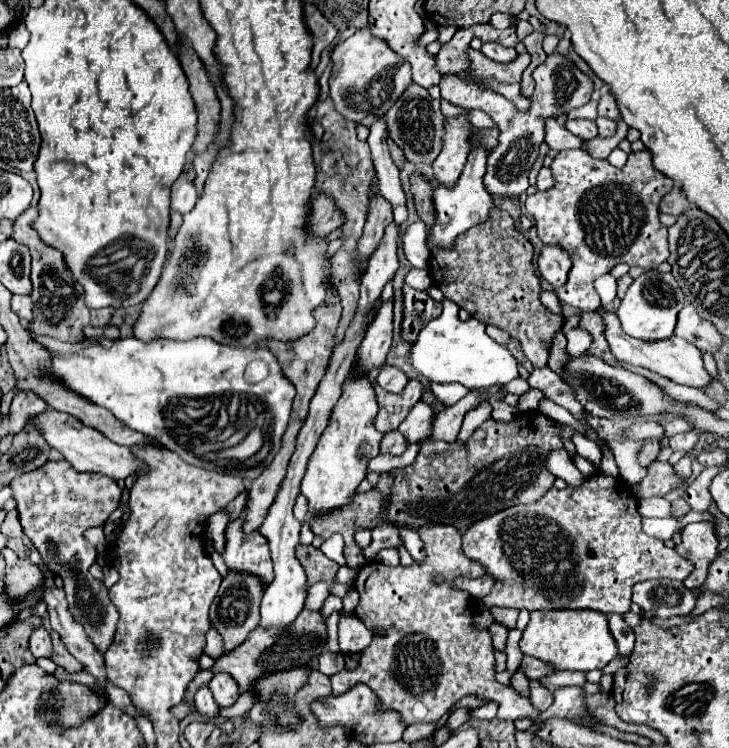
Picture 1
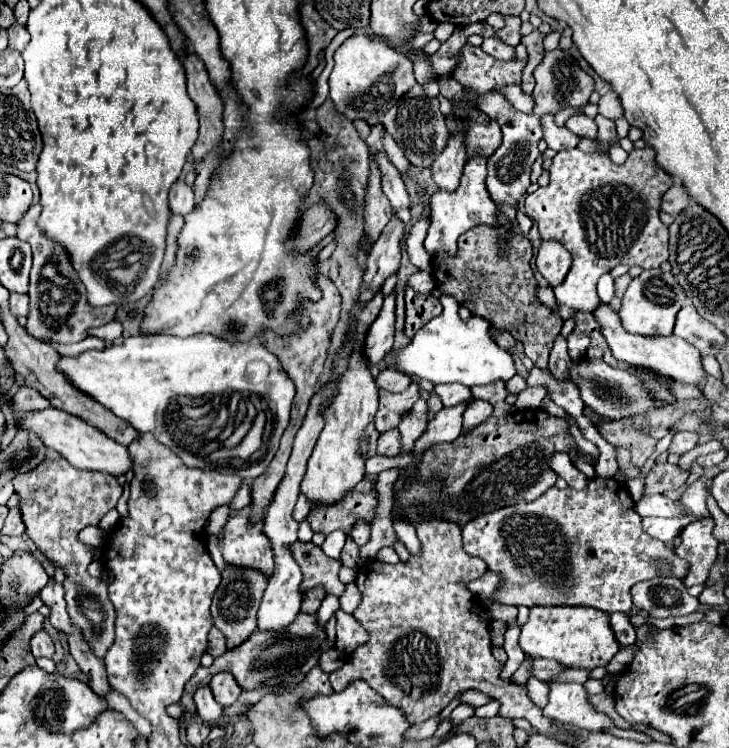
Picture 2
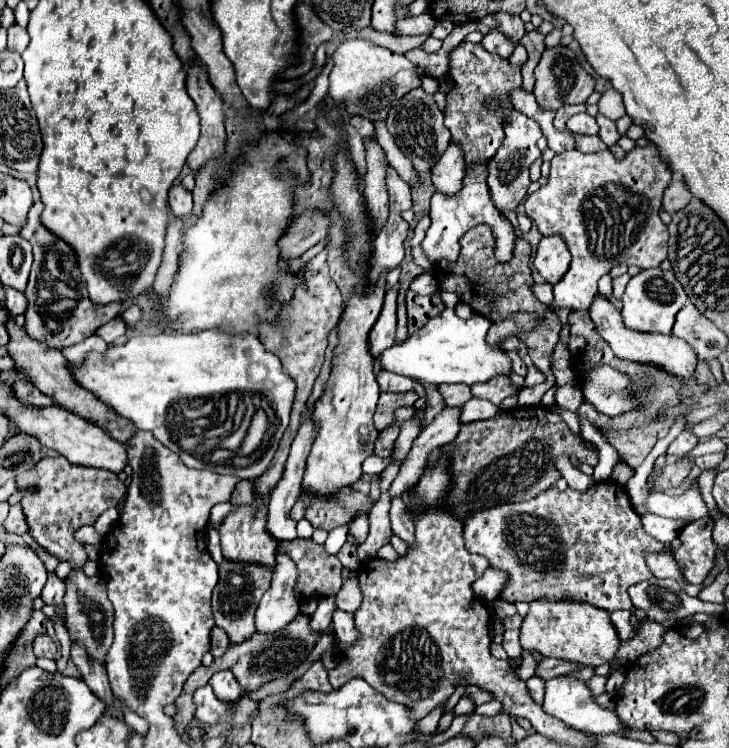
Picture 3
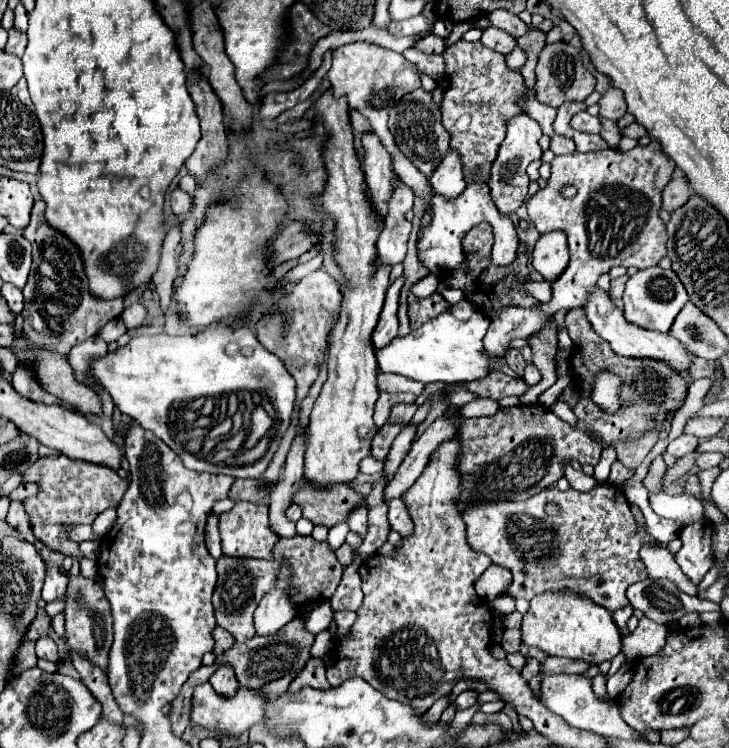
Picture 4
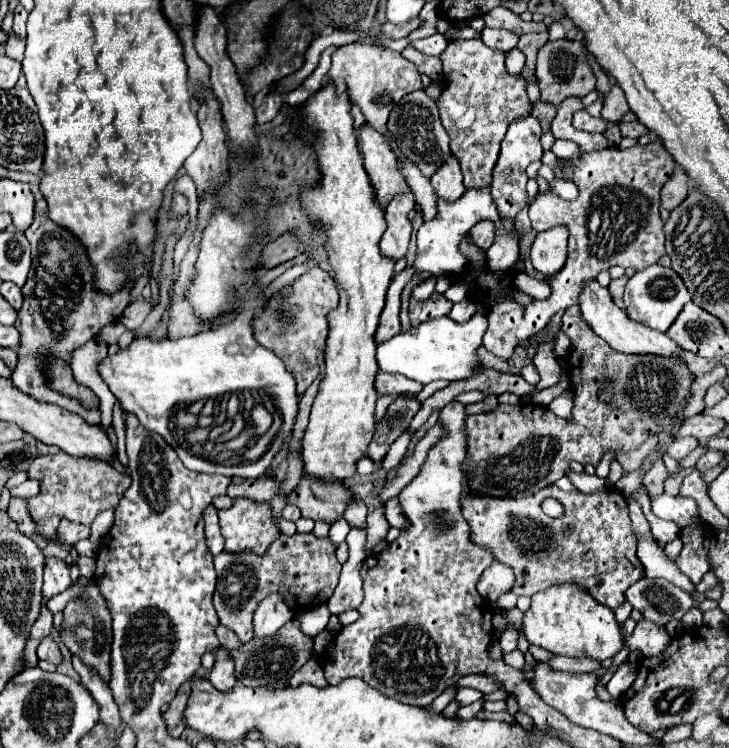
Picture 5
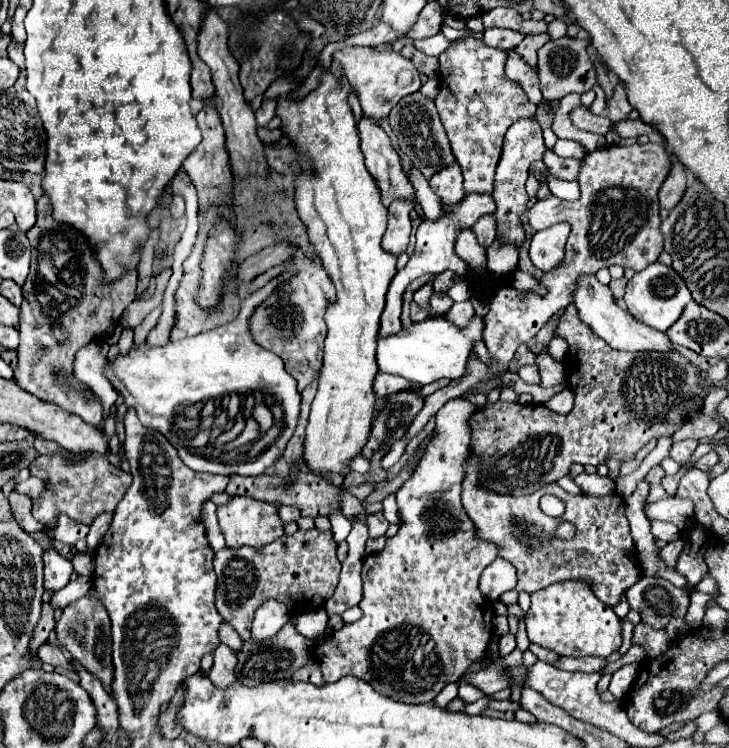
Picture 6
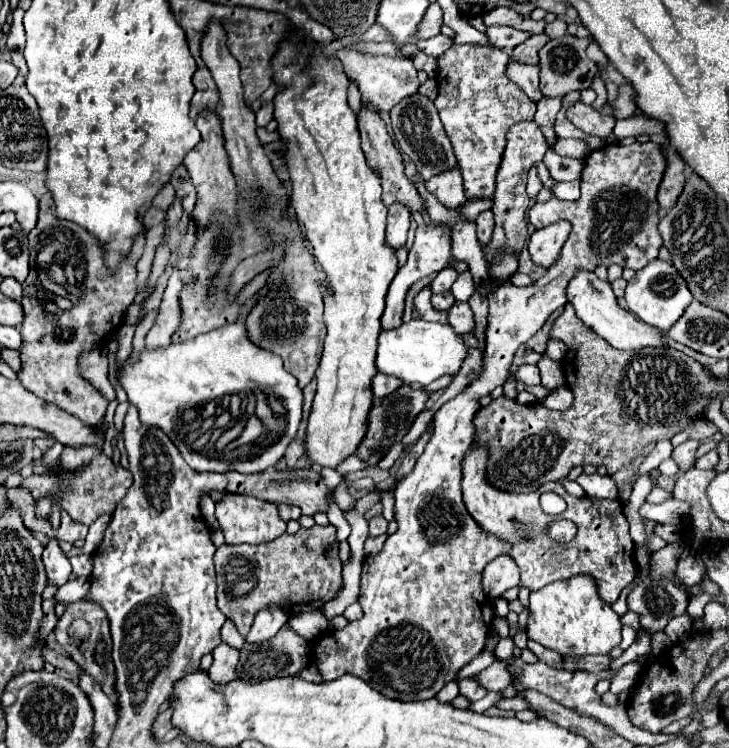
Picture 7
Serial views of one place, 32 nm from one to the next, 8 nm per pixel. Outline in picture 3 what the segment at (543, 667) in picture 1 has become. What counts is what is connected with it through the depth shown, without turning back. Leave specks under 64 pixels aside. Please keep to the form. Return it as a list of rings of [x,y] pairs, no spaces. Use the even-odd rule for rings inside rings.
[[[542,658],[538,660],[538,666],[536,666],[536,676],[542,678],[542,680],[548,680],[548,678],[554,678],[554,676],[560,676],[560,674],[568,674],[572,670],[578,670],[580,666],[572,664],[572,662],[564,662],[564,660],[556,660],[556,658]]]

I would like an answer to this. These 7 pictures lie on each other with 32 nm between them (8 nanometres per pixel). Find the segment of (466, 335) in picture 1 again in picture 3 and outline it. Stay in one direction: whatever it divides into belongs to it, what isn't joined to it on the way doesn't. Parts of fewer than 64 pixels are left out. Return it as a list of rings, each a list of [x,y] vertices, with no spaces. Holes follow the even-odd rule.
[[[441,292],[440,296],[445,306],[444,312],[432,318],[424,328],[414,332],[404,344],[394,344],[392,348],[388,348],[380,356],[382,368],[436,386],[446,382],[460,382],[472,386],[476,382],[488,382],[496,376],[510,376],[512,362],[508,352],[494,348],[486,342],[488,320],[478,314],[474,314],[470,320],[462,320],[454,312],[460,301],[459,296],[454,292]]]

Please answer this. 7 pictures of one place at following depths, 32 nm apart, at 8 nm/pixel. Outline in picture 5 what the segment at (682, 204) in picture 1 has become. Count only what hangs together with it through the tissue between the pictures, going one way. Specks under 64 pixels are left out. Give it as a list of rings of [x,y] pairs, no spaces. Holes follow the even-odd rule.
[[[676,166],[670,180],[662,188],[662,208],[674,210],[680,202],[684,202],[686,196],[688,196],[688,176],[680,166]]]

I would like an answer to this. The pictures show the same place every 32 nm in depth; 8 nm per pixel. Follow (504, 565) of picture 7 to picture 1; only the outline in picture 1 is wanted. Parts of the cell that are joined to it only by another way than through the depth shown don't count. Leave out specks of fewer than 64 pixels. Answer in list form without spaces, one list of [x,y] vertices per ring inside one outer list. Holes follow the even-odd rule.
[[[458,576],[458,580],[454,580],[454,586],[468,592],[472,598],[484,598],[490,590],[492,590],[494,580],[490,576],[482,576],[482,578],[462,578]]]

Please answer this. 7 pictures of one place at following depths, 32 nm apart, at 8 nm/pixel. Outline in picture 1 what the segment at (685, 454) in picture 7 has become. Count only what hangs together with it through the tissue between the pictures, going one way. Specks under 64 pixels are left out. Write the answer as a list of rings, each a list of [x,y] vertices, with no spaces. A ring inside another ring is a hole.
[[[688,430],[688,432],[680,432],[680,434],[672,436],[672,438],[670,438],[670,448],[672,448],[672,450],[690,452],[696,442],[698,442],[698,432],[696,432],[696,430]]]

